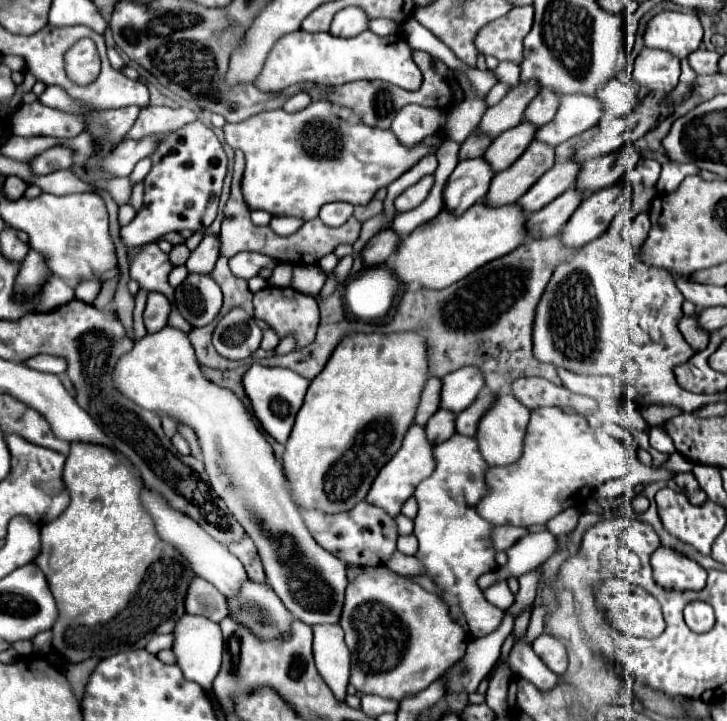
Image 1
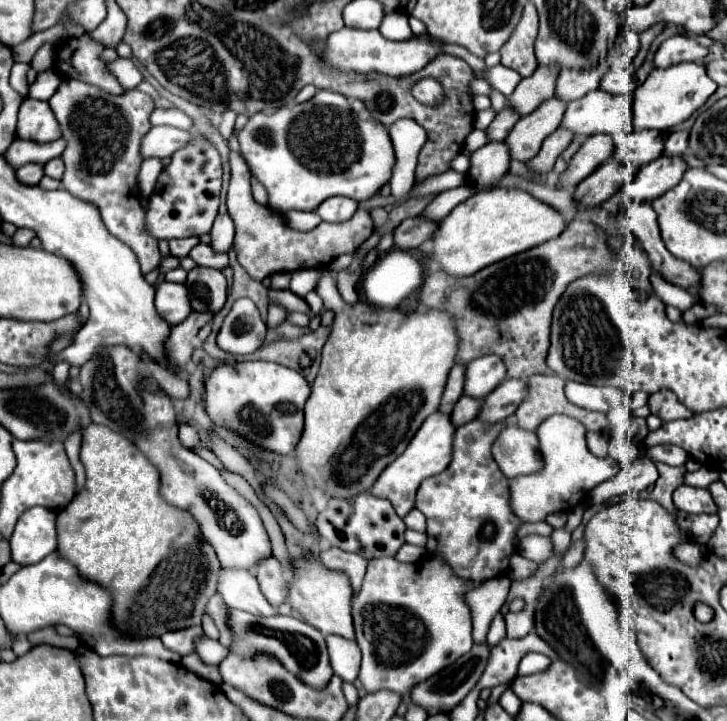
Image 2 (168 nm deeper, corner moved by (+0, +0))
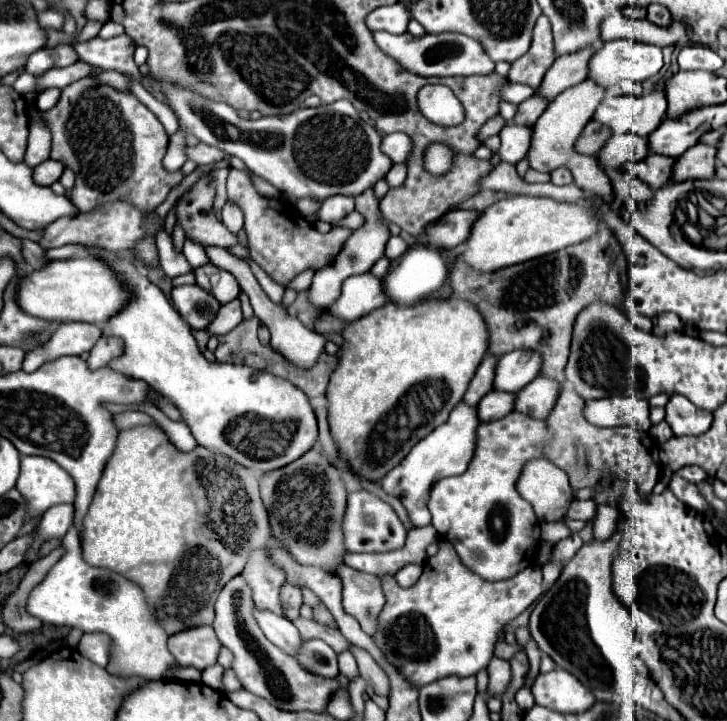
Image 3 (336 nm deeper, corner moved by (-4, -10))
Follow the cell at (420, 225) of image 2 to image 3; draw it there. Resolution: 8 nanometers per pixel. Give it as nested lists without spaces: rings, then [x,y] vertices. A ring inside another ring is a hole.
[[[450,210],[446,216],[442,216],[442,220],[438,220],[438,224],[432,224],[426,230],[426,236],[422,240],[436,248],[454,248],[470,236],[470,230],[478,216],[480,212],[476,210]]]

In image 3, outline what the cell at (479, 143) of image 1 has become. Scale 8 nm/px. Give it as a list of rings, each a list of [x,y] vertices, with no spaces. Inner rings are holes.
[[[536,92],[534,96],[530,96],[528,100],[524,100],[524,102],[520,104],[514,122],[516,122],[516,124],[532,126],[532,124],[542,116],[542,112],[546,110],[546,106],[548,106],[548,100],[542,98],[542,96]]]

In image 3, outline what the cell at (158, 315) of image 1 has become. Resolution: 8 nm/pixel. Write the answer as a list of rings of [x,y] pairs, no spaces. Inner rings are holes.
[[[198,284],[174,288],[172,300],[180,316],[192,328],[208,328],[220,310],[220,302],[214,300],[214,296],[210,296],[210,292],[206,292]]]

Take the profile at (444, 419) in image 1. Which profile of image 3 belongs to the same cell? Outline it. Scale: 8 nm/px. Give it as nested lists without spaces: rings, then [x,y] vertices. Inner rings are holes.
[[[502,390],[488,392],[478,404],[480,420],[482,422],[500,420],[502,416],[506,416],[514,410],[514,400],[516,400],[516,394],[510,394],[510,392],[502,392]]]

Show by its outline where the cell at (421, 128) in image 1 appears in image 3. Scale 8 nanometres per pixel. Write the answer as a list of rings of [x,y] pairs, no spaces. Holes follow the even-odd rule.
[[[402,132],[396,134],[386,134],[382,138],[382,152],[392,160],[392,162],[400,162],[404,164],[408,154],[410,154],[410,138]]]

